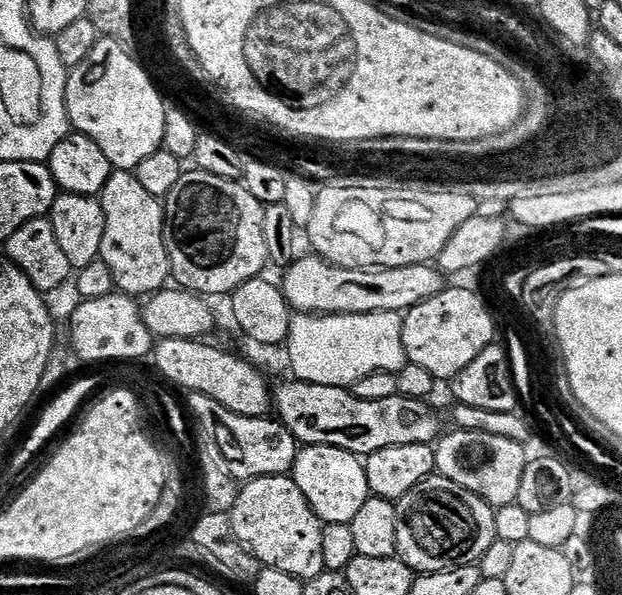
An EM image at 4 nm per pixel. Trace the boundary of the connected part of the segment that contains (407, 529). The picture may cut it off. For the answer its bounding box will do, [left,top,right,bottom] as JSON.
[394,475,498,575]

